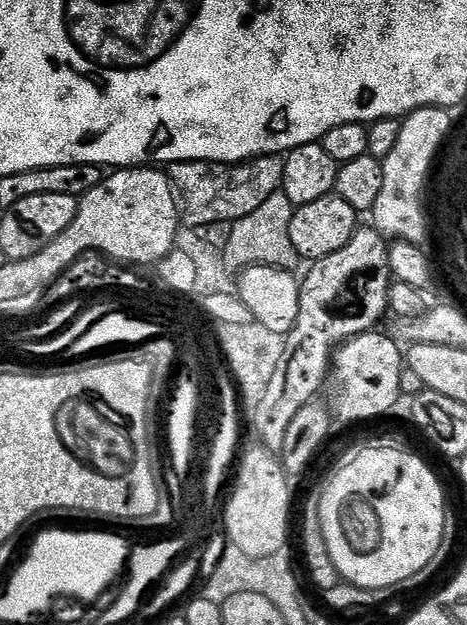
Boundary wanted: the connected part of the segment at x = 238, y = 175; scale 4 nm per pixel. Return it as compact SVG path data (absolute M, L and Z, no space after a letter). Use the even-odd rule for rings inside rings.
M276 155L226 165L223 163L171 163L167 174L169 184L178 200L189 204L182 206L179 219L182 224L198 229L207 228L213 222L229 222L246 217L267 197L282 190L285 178L285 164ZM194 202L194 203L193 203Z

